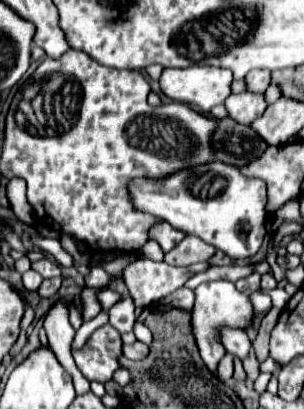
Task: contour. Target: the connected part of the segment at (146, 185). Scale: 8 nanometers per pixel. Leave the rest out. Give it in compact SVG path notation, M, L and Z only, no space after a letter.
M213 161L209 165L175 173L163 181L135 179L129 189L139 211L151 213L189 235L201 237L231 259L253 257L267 235L267 183L245 177L233 165Z

